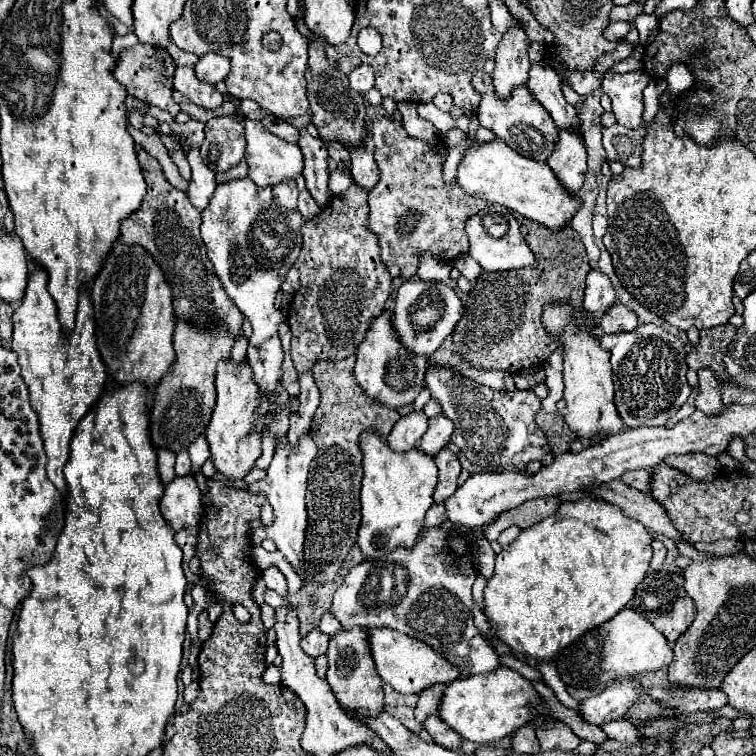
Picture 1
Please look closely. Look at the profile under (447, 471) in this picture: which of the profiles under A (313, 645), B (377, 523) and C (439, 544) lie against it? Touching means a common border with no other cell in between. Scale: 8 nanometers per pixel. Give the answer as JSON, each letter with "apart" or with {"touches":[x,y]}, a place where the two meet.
{"A":"apart","B":{"touches":[437,478]},"C":"apart"}

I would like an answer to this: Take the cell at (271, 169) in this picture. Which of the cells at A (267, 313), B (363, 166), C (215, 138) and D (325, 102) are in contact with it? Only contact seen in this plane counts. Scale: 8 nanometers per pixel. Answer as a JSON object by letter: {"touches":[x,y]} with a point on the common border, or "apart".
{"A":{"touches":[257,184]},"B":"apart","C":{"touches":[245,138]},"D":"apart"}

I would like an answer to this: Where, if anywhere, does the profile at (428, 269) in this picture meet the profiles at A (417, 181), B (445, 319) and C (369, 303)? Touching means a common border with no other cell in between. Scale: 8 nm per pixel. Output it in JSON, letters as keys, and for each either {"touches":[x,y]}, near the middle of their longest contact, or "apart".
{"A":{"touches":[432,256]},"B":{"touches":[430,280]},"C":"apart"}

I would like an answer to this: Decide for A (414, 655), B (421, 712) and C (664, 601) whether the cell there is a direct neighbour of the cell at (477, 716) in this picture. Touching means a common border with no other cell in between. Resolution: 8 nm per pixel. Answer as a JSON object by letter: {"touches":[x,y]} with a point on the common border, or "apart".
{"A":{"touches":[454,680]},"B":{"touches":[441,699]},"C":"apart"}

